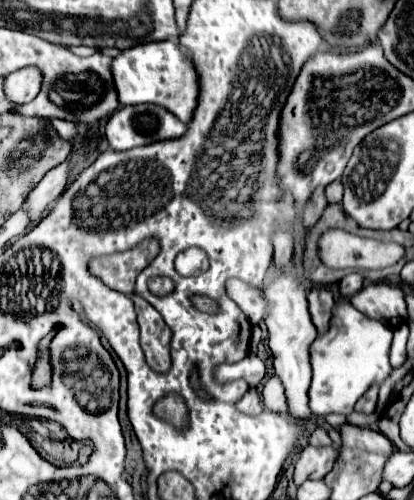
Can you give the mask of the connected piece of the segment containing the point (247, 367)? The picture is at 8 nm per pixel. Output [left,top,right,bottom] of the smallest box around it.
[216,355,266,387]

